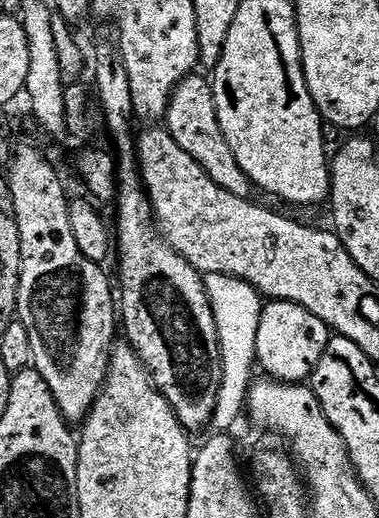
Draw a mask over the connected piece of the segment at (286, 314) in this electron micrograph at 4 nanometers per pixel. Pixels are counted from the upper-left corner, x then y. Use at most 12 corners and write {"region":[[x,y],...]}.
{"region":[[266,302],[255,337],[260,370],[304,384],[330,338],[326,323]]}

